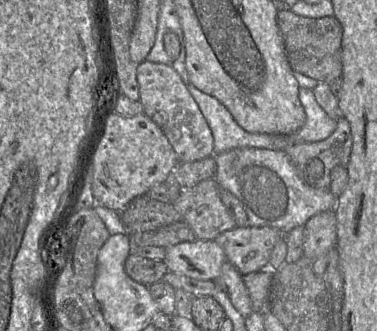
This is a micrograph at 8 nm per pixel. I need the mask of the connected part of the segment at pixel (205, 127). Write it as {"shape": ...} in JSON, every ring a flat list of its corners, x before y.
{"shape":[[145,60,137,66,137,82,143,113,163,131,180,163,202,160,214,154,210,127,187,86,172,66]]}

